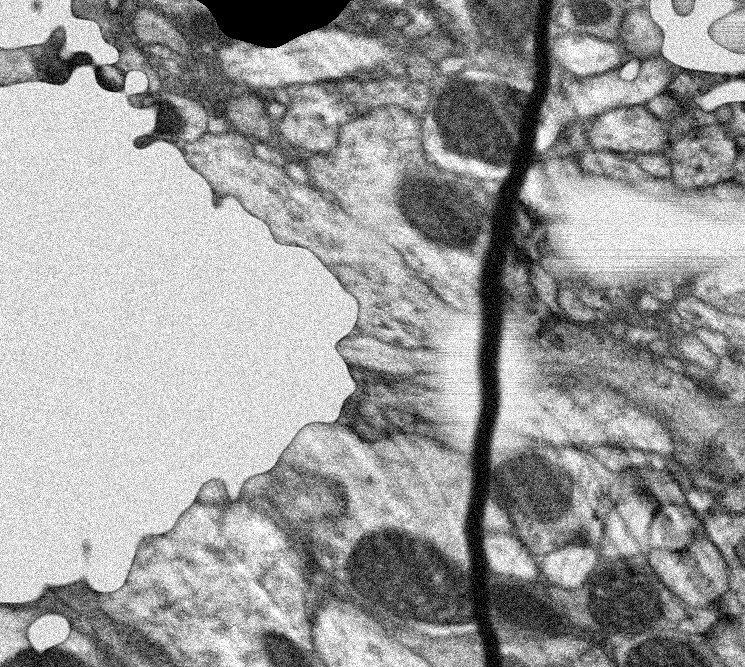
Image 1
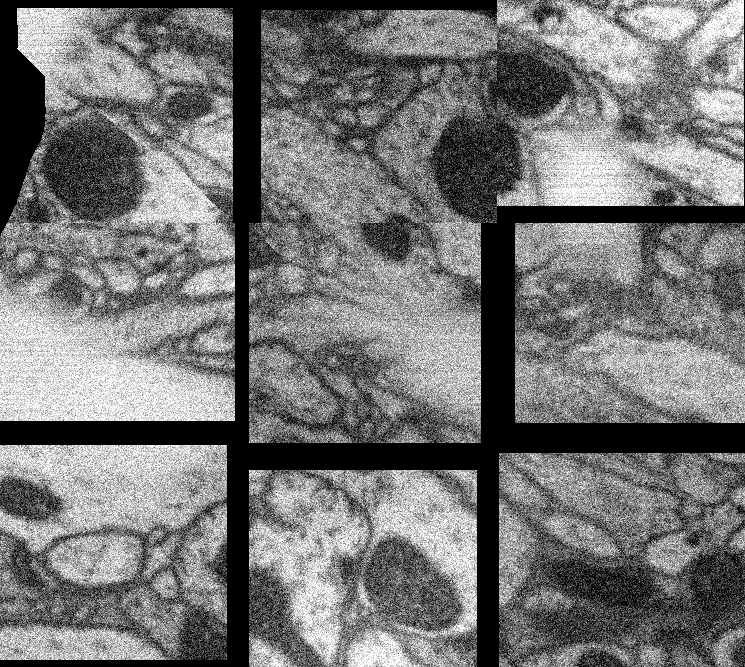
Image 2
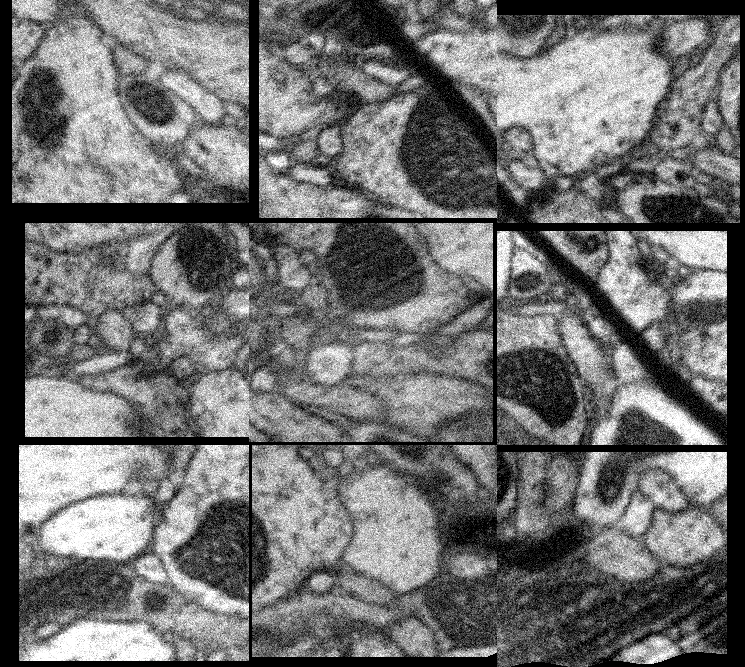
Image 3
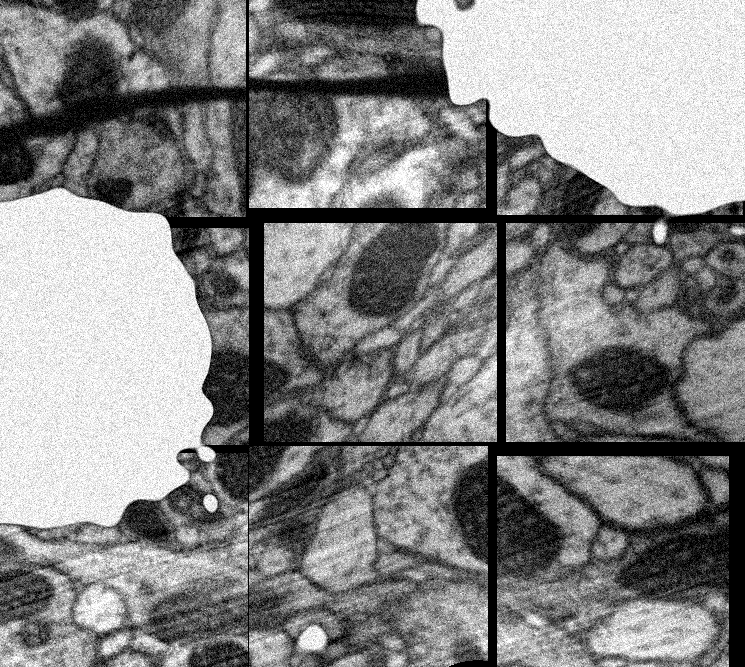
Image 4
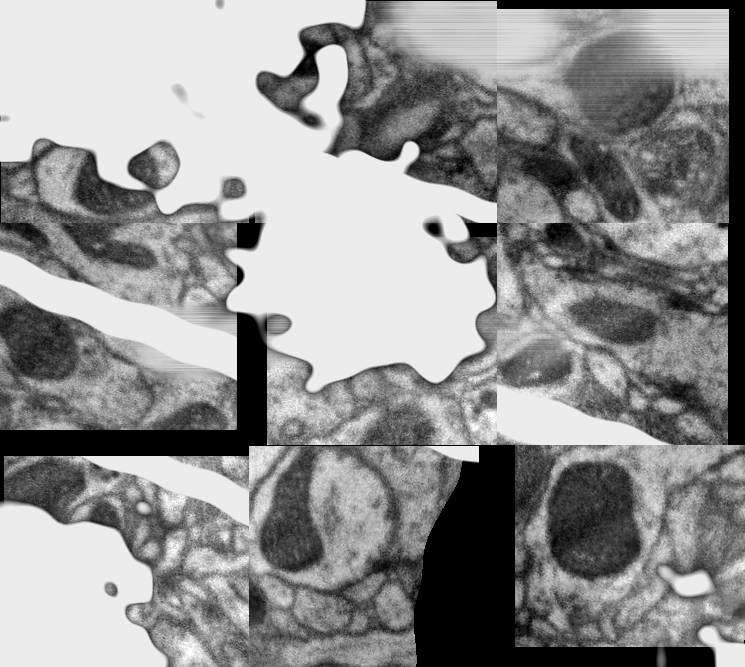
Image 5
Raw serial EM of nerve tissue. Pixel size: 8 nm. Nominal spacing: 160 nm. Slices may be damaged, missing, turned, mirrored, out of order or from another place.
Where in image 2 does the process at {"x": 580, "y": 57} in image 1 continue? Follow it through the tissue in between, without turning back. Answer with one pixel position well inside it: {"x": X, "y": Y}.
{"x": 656, "y": 22}

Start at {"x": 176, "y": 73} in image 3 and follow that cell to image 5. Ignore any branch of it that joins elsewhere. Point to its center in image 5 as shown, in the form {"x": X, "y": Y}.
{"x": 610, "y": 375}

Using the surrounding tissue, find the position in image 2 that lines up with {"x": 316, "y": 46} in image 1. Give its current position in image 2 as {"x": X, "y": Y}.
{"x": 401, "y": 22}

